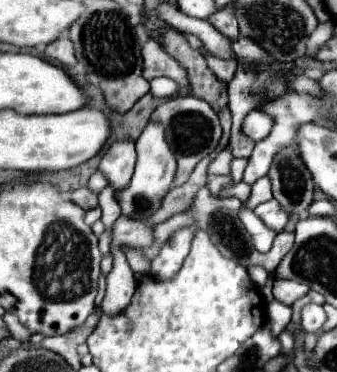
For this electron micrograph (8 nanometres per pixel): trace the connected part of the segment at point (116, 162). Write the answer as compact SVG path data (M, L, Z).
M120 141L114 143L100 161L100 171L108 179L108 185L114 189L114 193L122 191L128 187L130 177L134 173L134 161L136 161L136 151L134 143L130 141Z

